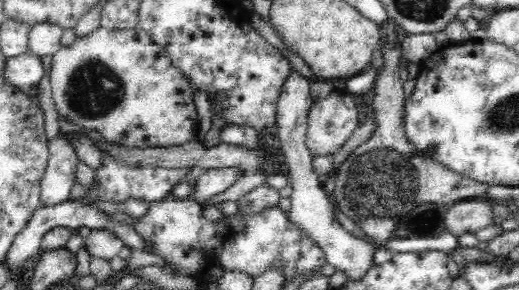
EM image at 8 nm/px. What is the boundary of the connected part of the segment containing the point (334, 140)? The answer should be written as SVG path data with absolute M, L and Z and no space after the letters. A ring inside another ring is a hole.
M334 90L325 100L314 102L306 130L306 148L314 157L333 156L352 137L358 127L354 97Z

